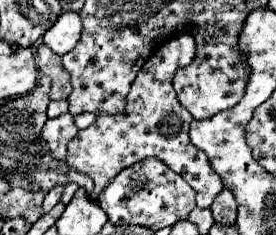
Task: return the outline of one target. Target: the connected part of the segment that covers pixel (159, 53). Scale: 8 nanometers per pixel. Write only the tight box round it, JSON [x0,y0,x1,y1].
[67,35,223,209]

